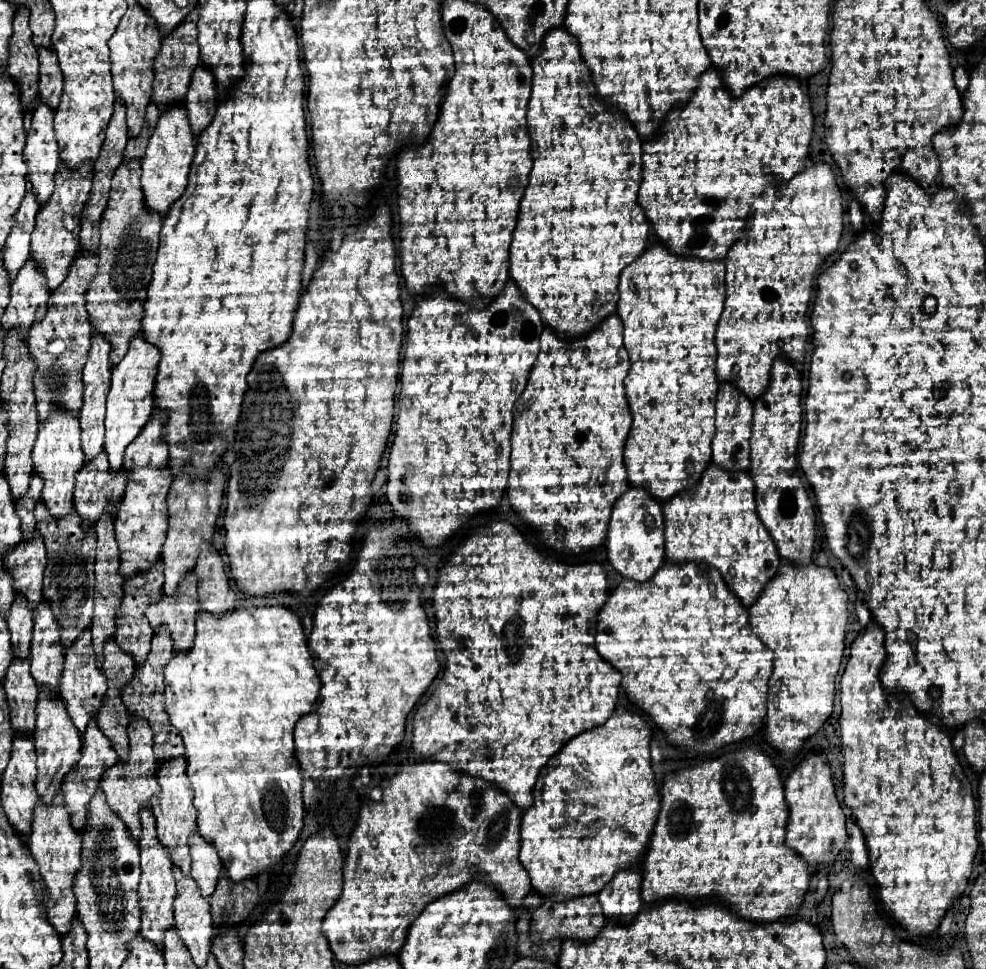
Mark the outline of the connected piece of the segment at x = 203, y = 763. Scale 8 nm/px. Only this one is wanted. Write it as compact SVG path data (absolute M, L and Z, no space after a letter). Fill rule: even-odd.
M264 606L264 608L240 608L236 612L214 616L200 612L196 620L196 640L190 652L174 652L174 658L164 668L164 684L166 684L166 712L170 716L170 724L178 728L184 744L186 744L186 776L194 788L194 808L198 810L198 832L200 836L214 844L222 866L226 866L226 874L232 882L240 882L246 878L256 878L262 872L272 874L274 866L280 864L288 852L292 850L294 842L300 836L304 826L304 804L302 804L302 770L294 758L294 726L302 714L308 714L314 708L320 690L320 678L312 666L312 656L306 646L304 630L298 616L282 606Z

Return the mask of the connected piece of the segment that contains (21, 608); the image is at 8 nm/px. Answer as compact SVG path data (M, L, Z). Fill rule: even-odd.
M16 596L8 612L8 630L12 636L12 648L16 658L30 658L30 638L32 638L32 612L24 596Z

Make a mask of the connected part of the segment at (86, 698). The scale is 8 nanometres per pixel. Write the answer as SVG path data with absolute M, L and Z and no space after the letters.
M90 630L82 632L82 638L76 640L68 650L66 650L66 660L64 660L64 672L60 678L60 698L64 700L66 712L74 726L78 728L80 736L84 734L86 726L90 720L98 716L98 710L102 708L102 702L106 698L106 678L104 672L96 668L96 654L90 642Z

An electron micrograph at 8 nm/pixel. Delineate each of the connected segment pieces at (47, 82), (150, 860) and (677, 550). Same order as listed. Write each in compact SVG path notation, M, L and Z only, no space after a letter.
M38 48L40 54L40 100L48 102L52 110L58 108L62 94L62 74L58 70L56 52L48 52L48 48Z
M142 810L142 838L140 838L140 906L142 906L142 928L140 936L158 946L158 950L164 950L164 932L174 928L174 916L172 916L172 902L176 894L176 882L172 874L170 864L170 852L158 842L156 830L154 830L154 814L150 810Z
M710 464L704 472L702 480L698 482L698 488L694 494L682 494L662 504L664 510L664 526L666 526L666 560L674 564L686 564L686 562L704 562L720 570L722 578L726 580L726 586L730 592L742 600L742 604L748 608L754 598L762 592L762 586L774 578L780 566L780 556L776 552L776 546L762 526L758 514L756 514L756 500L754 500L754 482L750 480L748 472L738 474L738 478L730 476L728 472L720 470L718 466Z

